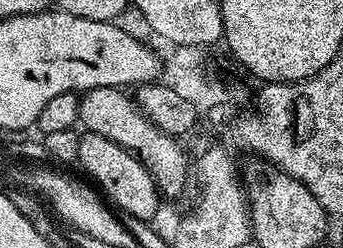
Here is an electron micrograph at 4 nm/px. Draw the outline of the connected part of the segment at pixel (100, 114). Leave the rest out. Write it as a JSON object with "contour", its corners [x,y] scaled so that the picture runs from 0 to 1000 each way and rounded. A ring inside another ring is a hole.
{"contour":[[[303,347],[265,355],[233,383],[227,496],[257,536],[312,548],[335,581],[376,605],[408,637],[417,665],[437,685],[458,734],[458,762],[484,802],[504,798],[539,750],[539,730],[557,718],[557,637],[539,625],[519,560],[501,540],[464,520],[426,460],[399,431],[391,383],[367,371],[350,347]]]}

